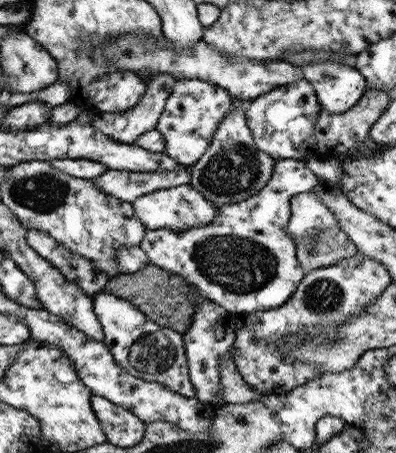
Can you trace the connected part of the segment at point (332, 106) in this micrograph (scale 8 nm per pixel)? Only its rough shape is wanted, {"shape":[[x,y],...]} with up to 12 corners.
{"shape":[[346,63],[301,66],[321,108],[344,114],[367,91]]}

